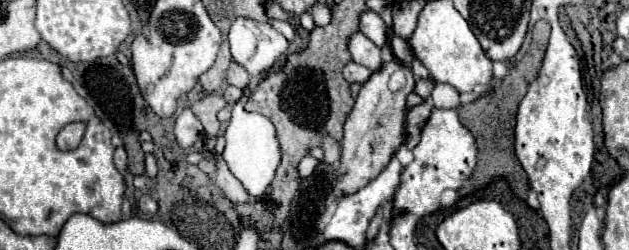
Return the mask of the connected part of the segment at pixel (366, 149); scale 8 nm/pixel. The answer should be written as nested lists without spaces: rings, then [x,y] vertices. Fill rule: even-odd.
[[[389,60],[381,66],[379,72],[373,72],[371,78],[363,84],[355,106],[345,122],[345,136],[343,136],[343,152],[341,152],[341,166],[339,166],[339,176],[335,186],[339,190],[343,190],[345,194],[351,194],[355,190],[359,190],[361,186],[365,186],[371,178],[375,178],[391,160],[393,152],[397,146],[403,144],[405,140],[405,100],[407,96],[415,90],[415,78],[413,72],[409,68],[405,68],[401,62],[397,60]],[[395,70],[405,70],[405,86],[399,92],[391,92],[389,90],[389,78]]]

